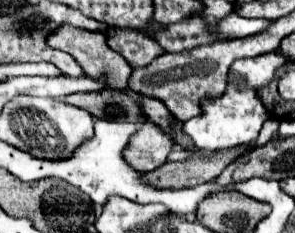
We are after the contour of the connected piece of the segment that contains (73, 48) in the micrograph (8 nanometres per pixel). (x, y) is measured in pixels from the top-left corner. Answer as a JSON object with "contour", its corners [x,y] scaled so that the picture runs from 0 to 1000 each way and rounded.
{"contour":[[[203,107],[163,150],[163,193],[237,227],[258,253],[258,270],[285,296],[285,313],[298,313],[305,330],[332,330],[339,313],[366,313],[366,373],[400,373],[400,382],[434,373],[434,330],[447,313],[447,288],[420,262],[420,245],[407,227],[380,219],[359,193],[359,159],[346,133],[292,133],[292,124],[244,116],[244,107]]]}

